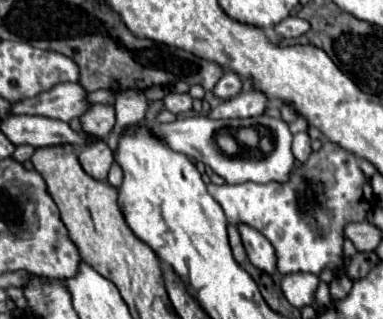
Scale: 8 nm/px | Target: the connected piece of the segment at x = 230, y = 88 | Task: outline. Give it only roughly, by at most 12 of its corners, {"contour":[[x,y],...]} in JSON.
{"contour":[[226,71],[212,89],[220,99],[236,97],[242,91],[242,79]]}

